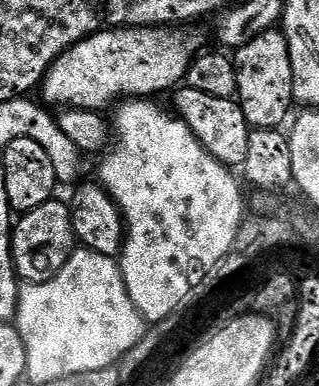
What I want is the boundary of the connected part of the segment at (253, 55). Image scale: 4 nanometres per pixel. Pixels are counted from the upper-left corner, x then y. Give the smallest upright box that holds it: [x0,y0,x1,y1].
[233,28,295,130]

